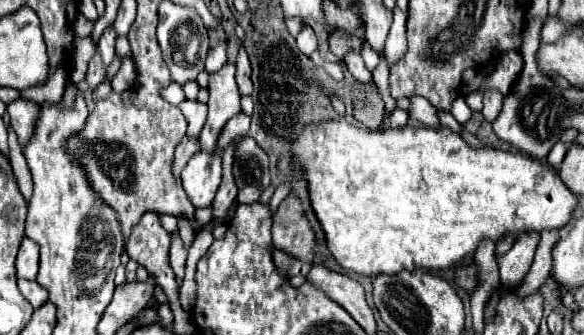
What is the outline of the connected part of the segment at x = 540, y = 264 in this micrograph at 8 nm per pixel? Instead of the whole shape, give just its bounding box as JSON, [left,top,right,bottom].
[517,229,563,295]

